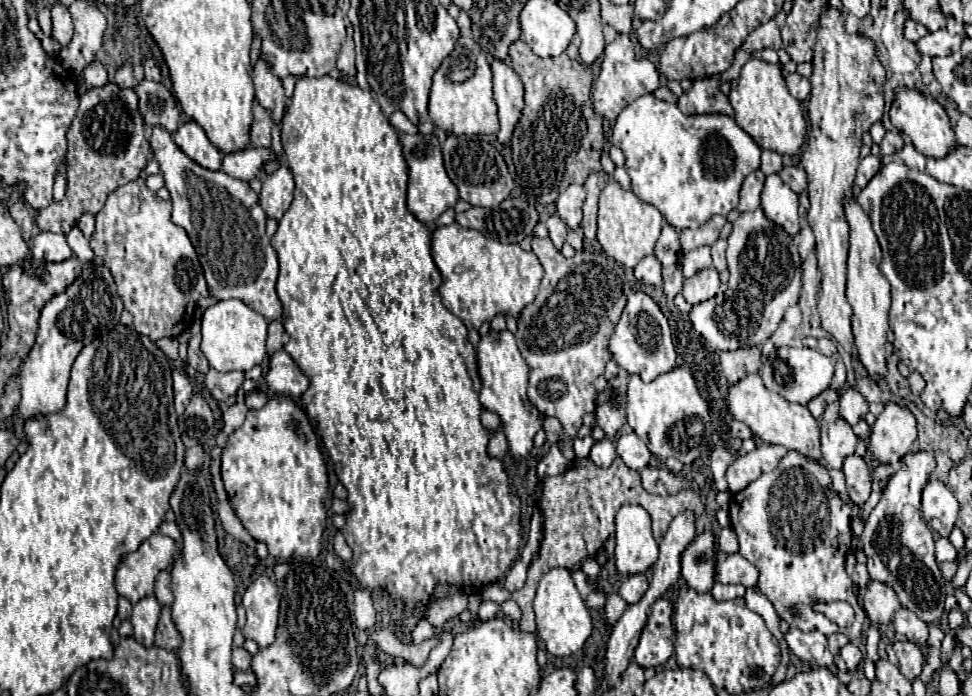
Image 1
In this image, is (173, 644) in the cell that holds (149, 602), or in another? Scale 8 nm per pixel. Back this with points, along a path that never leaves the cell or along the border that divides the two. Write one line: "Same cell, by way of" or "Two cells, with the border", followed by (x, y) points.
Two cells, with the border (155, 645), (156, 628), (160, 619), (161, 609), (163, 607)

